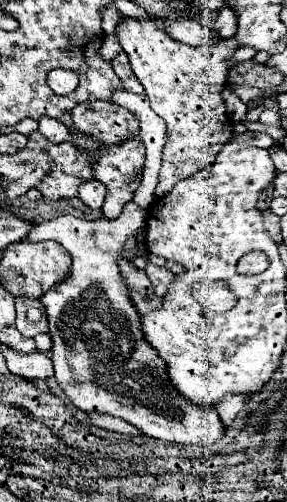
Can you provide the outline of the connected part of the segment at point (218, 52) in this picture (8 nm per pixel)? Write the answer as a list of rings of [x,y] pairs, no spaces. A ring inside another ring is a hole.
[[[123,16],[115,36],[129,56],[133,74],[145,88],[151,108],[165,120],[167,140],[163,148],[163,166],[155,196],[163,198],[179,180],[207,168],[215,162],[223,144],[229,142],[233,124],[227,116],[221,92],[227,84],[231,58],[239,48],[235,38],[219,40],[215,46],[187,46],[169,38],[155,20]]]

